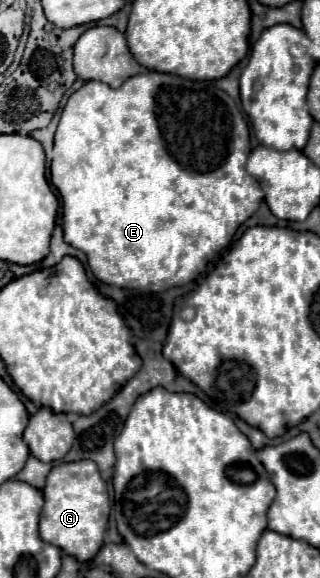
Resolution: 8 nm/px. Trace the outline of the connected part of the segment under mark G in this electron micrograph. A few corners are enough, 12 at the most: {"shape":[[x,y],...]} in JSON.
{"shape":[[54,465],[40,537],[78,561],[104,543],[110,497],[98,465]]}

